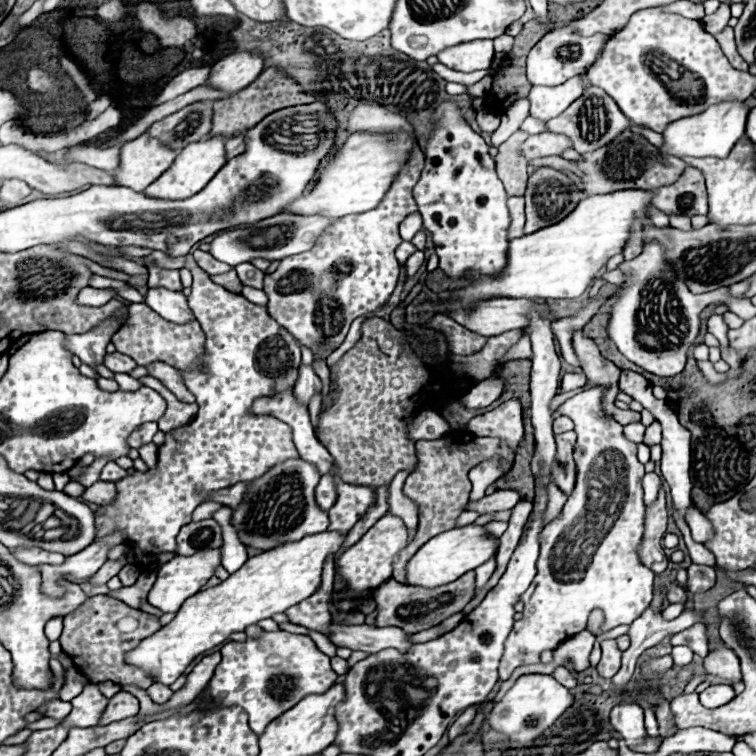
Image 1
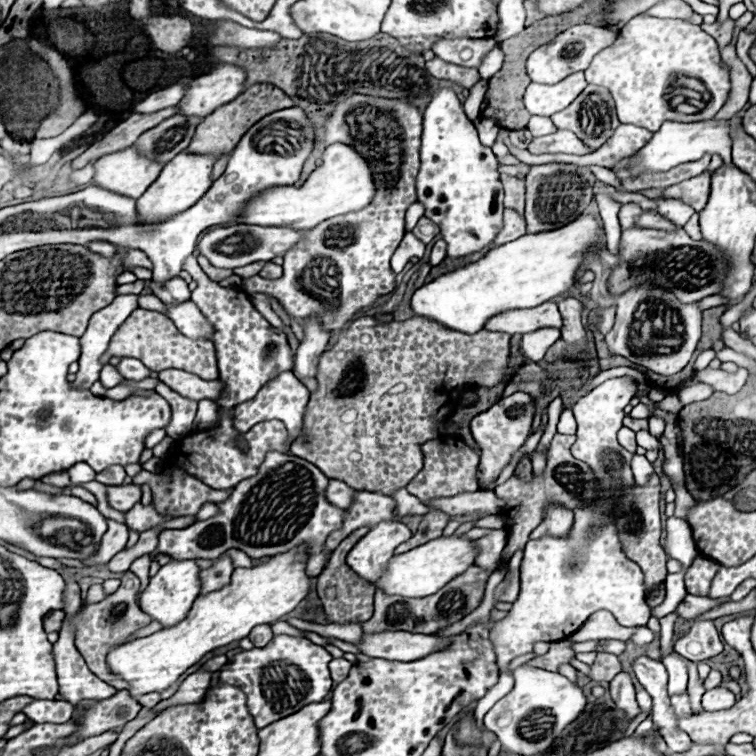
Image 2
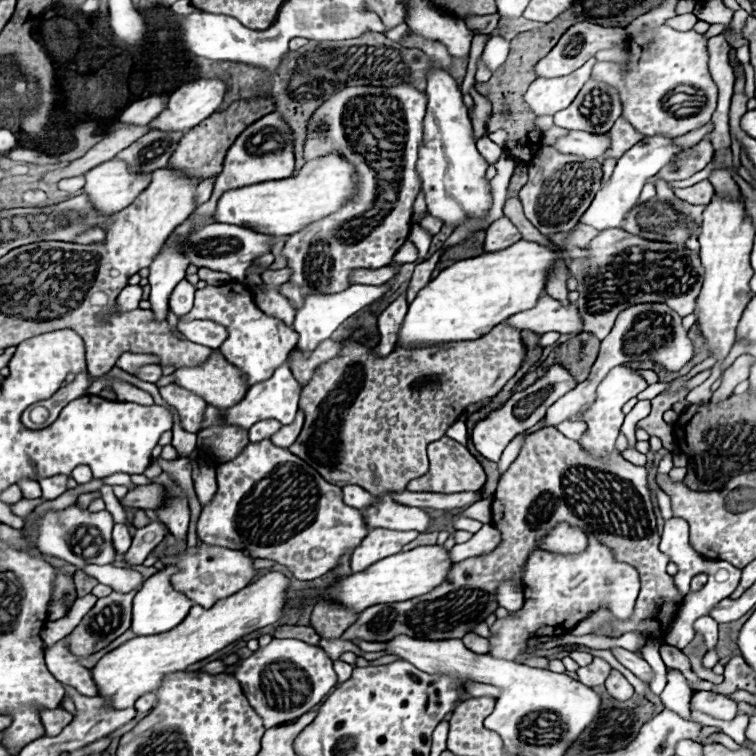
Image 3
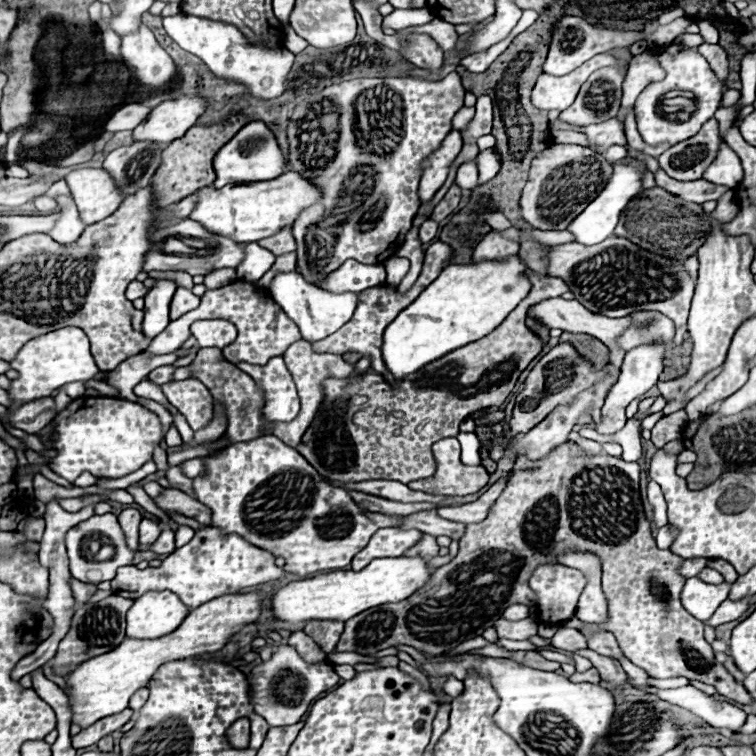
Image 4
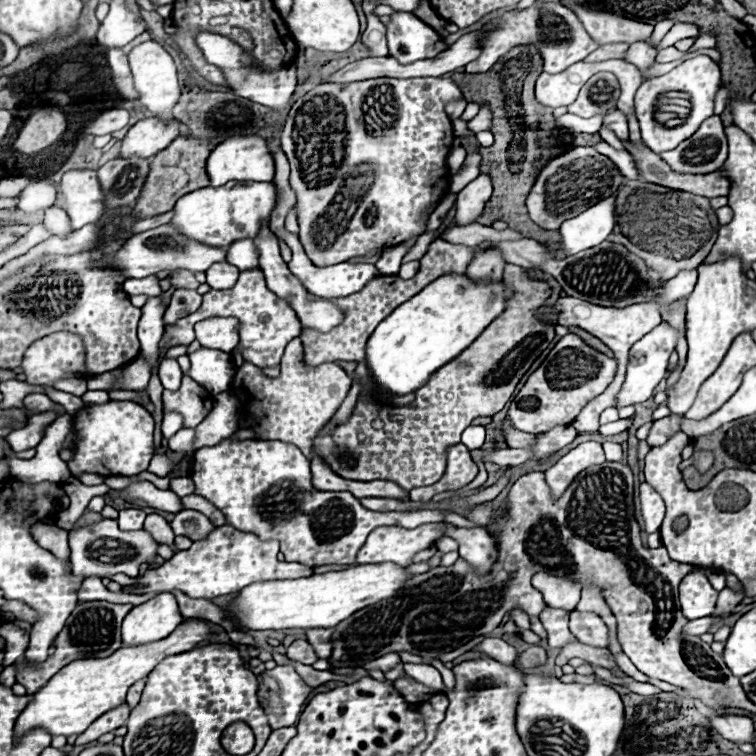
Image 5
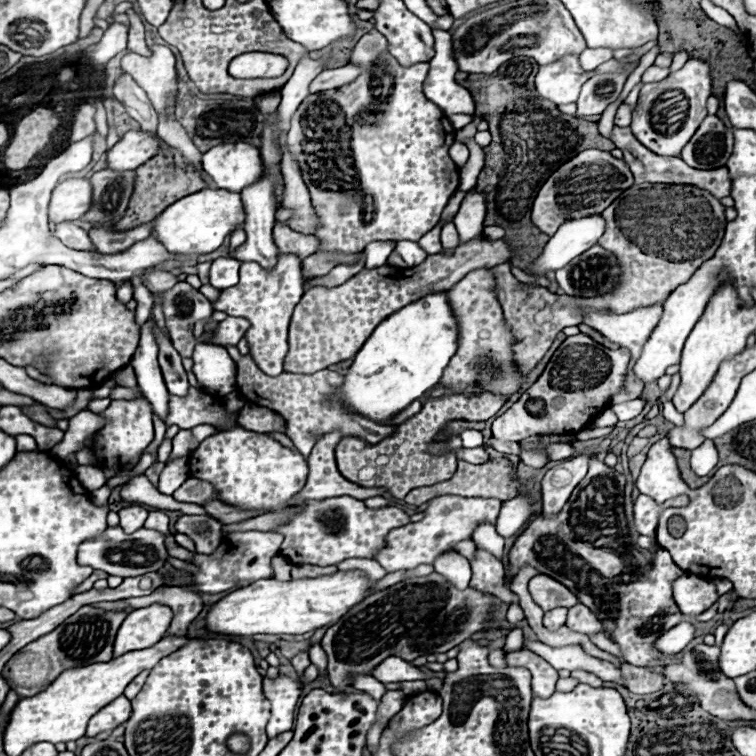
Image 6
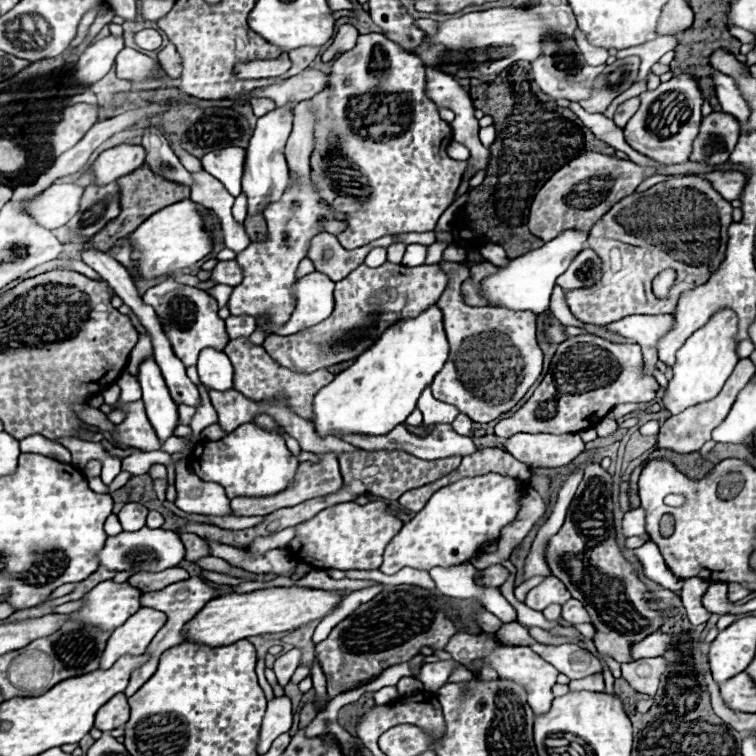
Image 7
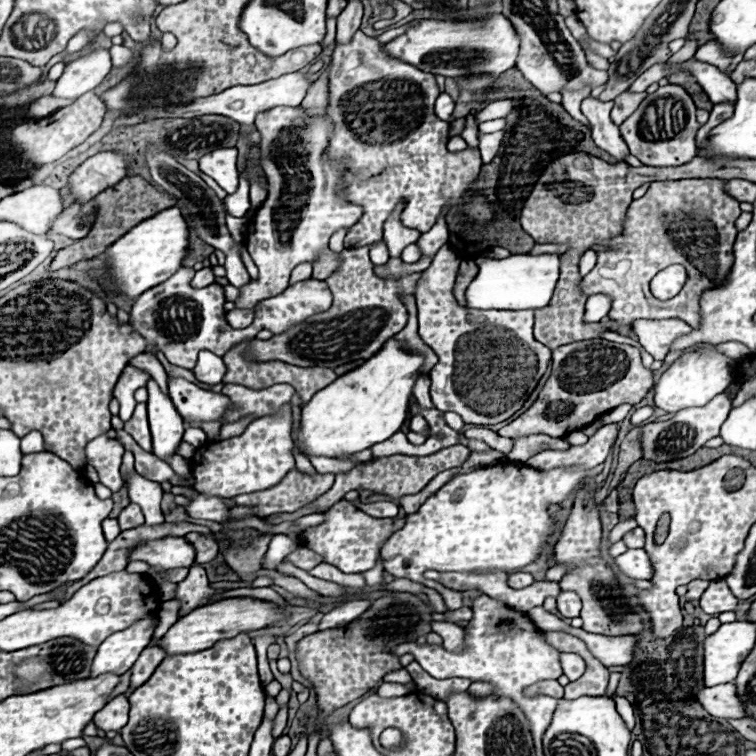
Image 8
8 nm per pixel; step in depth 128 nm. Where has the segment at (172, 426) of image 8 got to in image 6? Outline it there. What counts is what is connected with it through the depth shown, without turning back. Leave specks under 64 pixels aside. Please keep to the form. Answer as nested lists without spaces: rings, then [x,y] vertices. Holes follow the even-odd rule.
[[[146,322],[144,328],[142,328],[140,346],[138,346],[130,364],[136,370],[138,388],[140,388],[142,396],[152,404],[154,414],[160,420],[166,420],[170,394],[166,390],[166,384],[164,384],[164,378],[162,378],[162,372],[160,372],[156,358],[158,358],[158,344],[154,340],[150,322]]]

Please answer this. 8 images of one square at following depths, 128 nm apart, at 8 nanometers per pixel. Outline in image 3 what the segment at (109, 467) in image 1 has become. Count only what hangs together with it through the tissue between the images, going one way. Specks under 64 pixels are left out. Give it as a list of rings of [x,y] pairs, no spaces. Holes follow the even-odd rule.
[[[114,474],[114,476],[108,476],[104,478],[106,484],[110,486],[128,486],[128,490],[134,490],[134,484],[132,484],[132,478],[128,474]]]

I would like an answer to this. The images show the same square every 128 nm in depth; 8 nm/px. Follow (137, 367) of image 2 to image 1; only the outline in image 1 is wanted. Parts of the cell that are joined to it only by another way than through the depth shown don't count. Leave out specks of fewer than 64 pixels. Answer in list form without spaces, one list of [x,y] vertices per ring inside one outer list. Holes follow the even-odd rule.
[[[106,354],[104,358],[104,366],[110,368],[112,372],[122,372],[122,374],[130,374],[138,364],[132,360],[132,358],[126,358],[124,354]]]

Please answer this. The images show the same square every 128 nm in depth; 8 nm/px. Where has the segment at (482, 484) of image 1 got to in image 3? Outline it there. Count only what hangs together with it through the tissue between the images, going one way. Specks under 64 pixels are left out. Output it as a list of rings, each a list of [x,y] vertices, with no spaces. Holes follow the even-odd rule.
[[[552,364],[546,374],[542,378],[538,378],[532,386],[528,386],[526,390],[520,390],[516,394],[510,396],[510,400],[500,408],[500,410],[492,410],[490,416],[486,420],[480,420],[476,426],[474,426],[474,432],[472,432],[472,442],[476,446],[476,450],[492,460],[492,462],[498,462],[504,448],[508,446],[510,440],[514,440],[518,434],[524,434],[528,428],[532,428],[534,424],[538,424],[544,416],[546,416],[546,410],[558,400],[562,398],[562,394],[574,390],[578,382],[574,380],[574,376],[562,366],[562,364]]]

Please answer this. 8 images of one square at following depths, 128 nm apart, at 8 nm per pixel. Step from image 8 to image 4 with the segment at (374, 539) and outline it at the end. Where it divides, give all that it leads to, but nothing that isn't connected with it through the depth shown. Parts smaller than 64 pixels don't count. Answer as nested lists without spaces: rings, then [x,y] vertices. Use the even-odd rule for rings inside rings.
[[[262,436],[250,442],[236,442],[220,450],[214,456],[204,456],[204,476],[192,480],[196,498],[212,510],[212,526],[222,528],[224,532],[236,532],[244,536],[250,544],[260,546],[274,556],[286,560],[284,570],[298,574],[298,578],[310,578],[320,570],[344,568],[352,558],[366,548],[366,542],[378,528],[400,526],[400,516],[388,516],[378,512],[360,510],[358,504],[350,498],[348,490],[330,486],[308,462],[282,440],[274,436]],[[502,478],[490,486],[490,490],[486,494],[482,494],[476,502],[470,502],[470,504],[464,504],[464,506],[444,506],[444,508],[438,508],[438,516],[446,518],[446,520],[452,520],[452,522],[462,522],[462,524],[478,524],[482,522],[488,514],[490,514],[490,508],[494,506],[498,494],[502,492],[504,488],[504,482]]]

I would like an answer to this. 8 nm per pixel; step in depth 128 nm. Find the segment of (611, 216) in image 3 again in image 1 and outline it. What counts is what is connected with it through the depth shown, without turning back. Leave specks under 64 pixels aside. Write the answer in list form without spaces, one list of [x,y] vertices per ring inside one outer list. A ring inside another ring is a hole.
[[[720,102],[716,106],[710,106],[702,114],[680,118],[680,120],[672,122],[670,126],[666,126],[666,130],[662,132],[664,144],[658,150],[664,158],[666,156],[674,156],[674,158],[684,158],[684,156],[726,158],[730,154],[730,150],[734,148],[734,144],[744,136],[746,116],[748,116],[748,108],[744,106],[744,102]]]

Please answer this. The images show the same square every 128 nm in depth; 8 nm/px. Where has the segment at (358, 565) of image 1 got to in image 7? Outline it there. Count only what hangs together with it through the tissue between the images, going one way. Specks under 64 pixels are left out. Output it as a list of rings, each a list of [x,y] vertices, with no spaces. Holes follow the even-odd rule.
[[[494,472],[462,478],[440,488],[432,494],[426,506],[388,542],[380,570],[384,574],[396,574],[406,566],[414,570],[430,570],[434,566],[450,568],[470,562],[474,556],[484,554],[486,546],[498,542],[502,528],[516,520],[522,496],[524,488],[516,478]]]

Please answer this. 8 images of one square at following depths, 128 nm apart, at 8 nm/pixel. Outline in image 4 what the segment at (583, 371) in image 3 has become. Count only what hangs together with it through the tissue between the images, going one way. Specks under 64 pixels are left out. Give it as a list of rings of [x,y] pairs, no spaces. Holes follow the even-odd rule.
[[[564,332],[560,336],[560,340],[566,340],[566,342],[572,342],[576,346],[578,352],[582,352],[590,362],[594,362],[596,366],[604,364],[606,358],[608,358],[608,348],[596,340],[594,336],[588,336],[588,334],[572,334],[572,332]]]

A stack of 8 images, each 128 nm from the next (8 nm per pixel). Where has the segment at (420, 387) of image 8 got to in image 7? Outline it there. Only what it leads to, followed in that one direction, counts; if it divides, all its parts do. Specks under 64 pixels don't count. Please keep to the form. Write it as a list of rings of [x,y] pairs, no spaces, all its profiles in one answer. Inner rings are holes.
[[[430,388],[422,390],[416,407],[423,415],[422,426],[424,428],[428,428],[428,426],[432,426],[436,422],[448,422],[450,424],[458,416],[458,410],[456,408],[442,406],[438,400],[434,400]]]

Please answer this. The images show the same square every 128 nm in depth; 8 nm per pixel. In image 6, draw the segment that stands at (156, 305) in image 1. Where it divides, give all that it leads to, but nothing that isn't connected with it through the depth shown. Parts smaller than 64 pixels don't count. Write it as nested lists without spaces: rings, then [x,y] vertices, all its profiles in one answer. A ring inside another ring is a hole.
[[[228,316],[226,320],[222,320],[218,324],[210,342],[218,344],[218,346],[236,346],[244,338],[248,328],[250,328],[250,322],[246,322],[246,318]]]

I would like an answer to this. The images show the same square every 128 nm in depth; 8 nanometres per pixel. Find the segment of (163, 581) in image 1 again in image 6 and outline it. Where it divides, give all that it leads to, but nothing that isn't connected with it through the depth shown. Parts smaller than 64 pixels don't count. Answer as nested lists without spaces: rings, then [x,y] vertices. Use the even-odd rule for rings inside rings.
[[[146,606],[132,610],[116,634],[114,656],[154,646],[168,630],[172,616],[172,610],[166,606]]]

